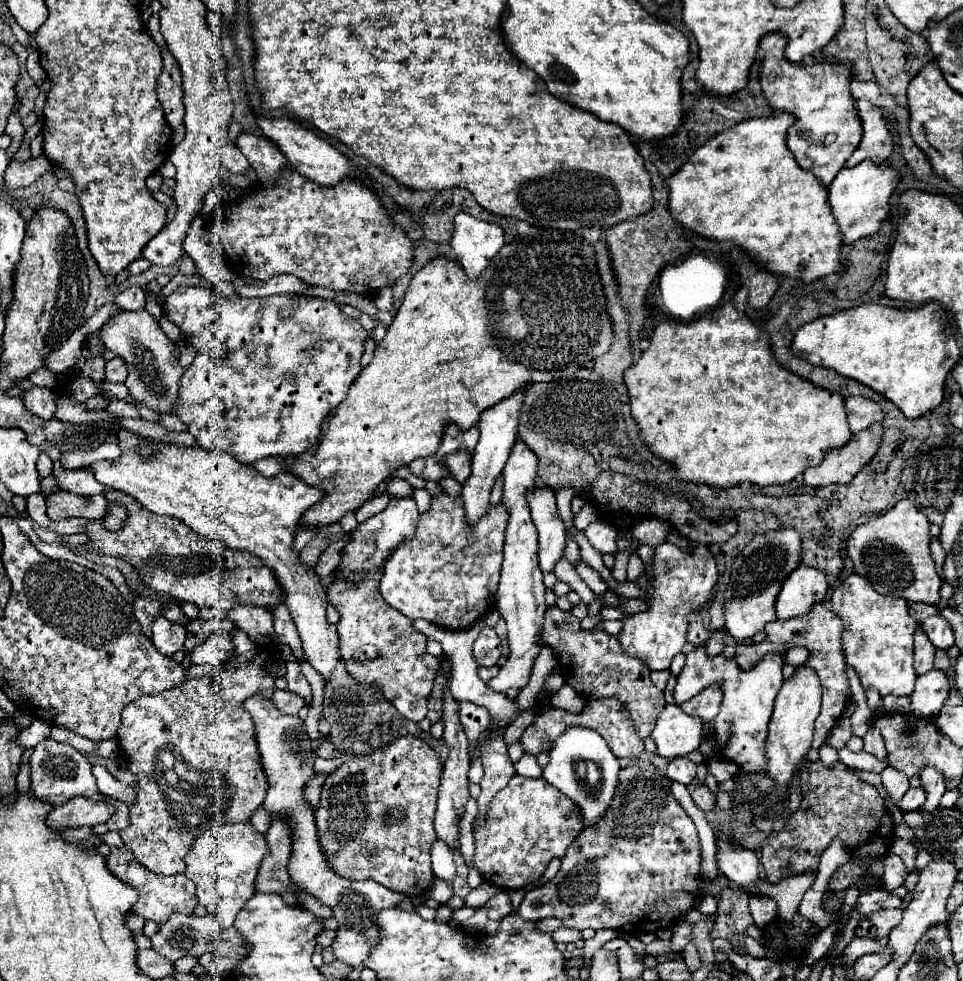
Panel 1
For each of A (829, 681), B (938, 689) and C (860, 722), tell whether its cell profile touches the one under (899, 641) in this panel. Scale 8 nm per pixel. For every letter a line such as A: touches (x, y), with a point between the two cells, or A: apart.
A: touches (842, 631)
B: touches (913, 686)
C: touches (856, 674)

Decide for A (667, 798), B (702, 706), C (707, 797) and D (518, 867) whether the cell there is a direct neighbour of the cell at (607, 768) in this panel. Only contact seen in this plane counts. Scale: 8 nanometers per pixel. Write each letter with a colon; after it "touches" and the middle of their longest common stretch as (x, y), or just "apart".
A: touches (610, 799)
B: apart
C: apart
D: touches (567, 797)

